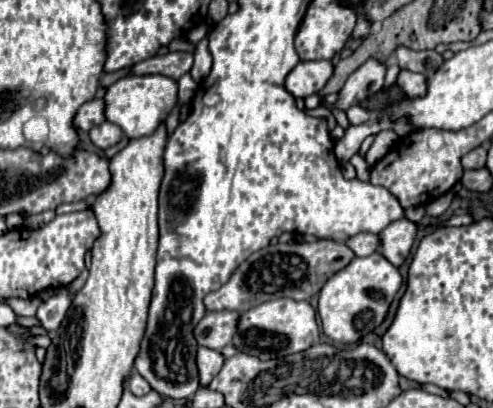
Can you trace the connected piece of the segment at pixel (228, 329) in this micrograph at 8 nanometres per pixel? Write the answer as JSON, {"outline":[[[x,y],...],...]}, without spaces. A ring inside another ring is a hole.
{"outline":[[[220,310],[220,312],[208,312],[196,326],[194,336],[200,346],[222,350],[226,344],[232,342],[234,330],[238,330],[238,312]]]}

